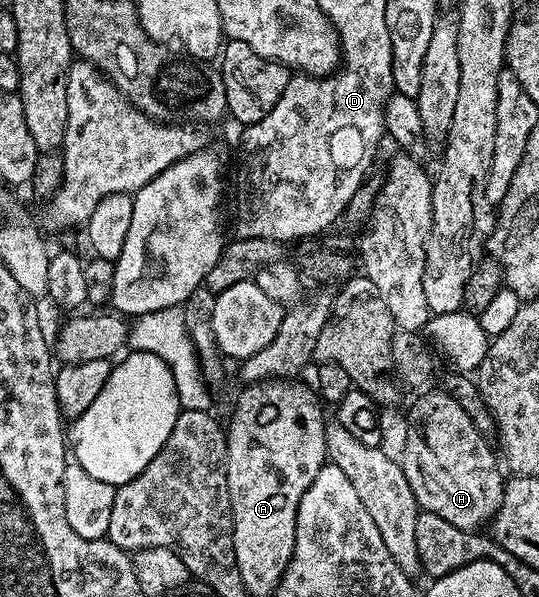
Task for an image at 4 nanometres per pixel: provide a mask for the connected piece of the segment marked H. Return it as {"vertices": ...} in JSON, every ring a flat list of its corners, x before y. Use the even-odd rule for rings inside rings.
{"vertices":[[436,390,416,400,407,418,399,463,409,481,409,490,413,490,413,498,417,498,422,511,437,514,437,518,445,518,445,522,453,522,453,526,466,532,482,529,495,517,503,501,505,476,501,474,503,468,496,451,494,454,486,440,469,414,465,414,457,400,448,393]]}

